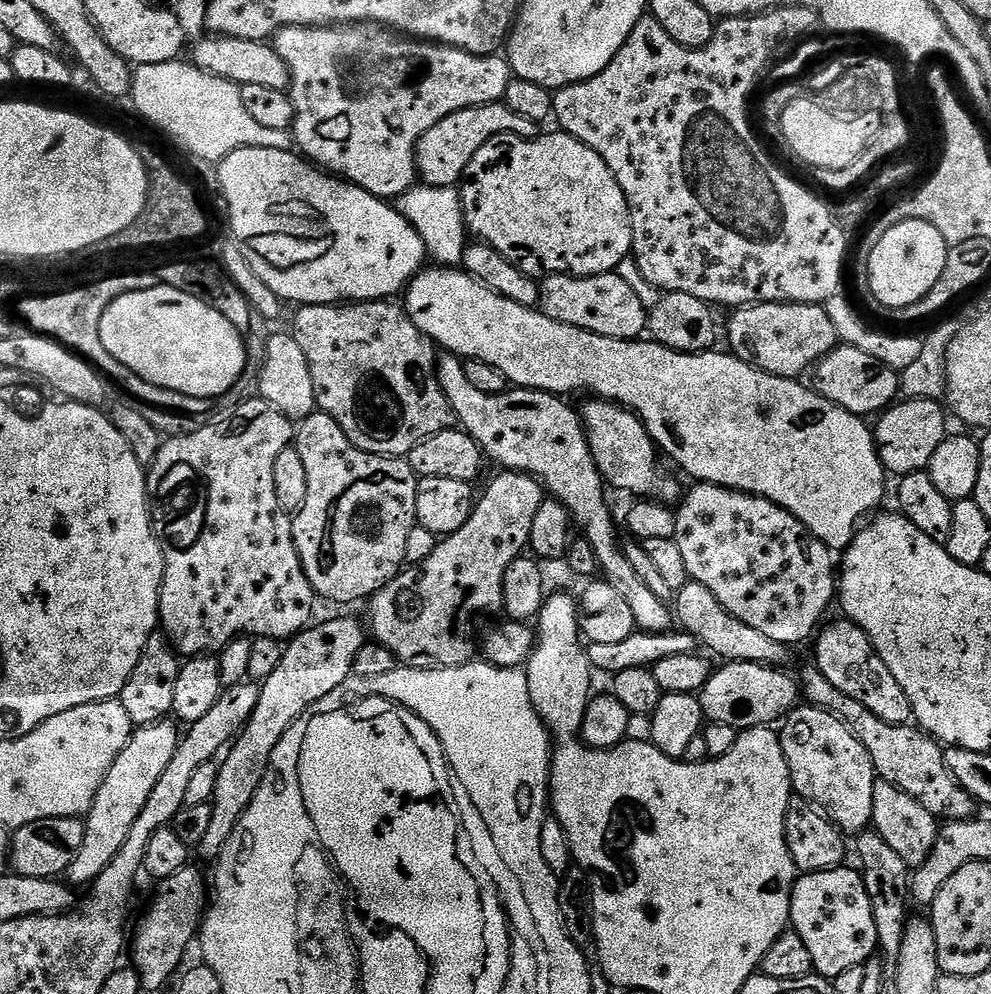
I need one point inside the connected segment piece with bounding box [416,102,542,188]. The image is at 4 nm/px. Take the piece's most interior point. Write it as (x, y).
(442, 154)

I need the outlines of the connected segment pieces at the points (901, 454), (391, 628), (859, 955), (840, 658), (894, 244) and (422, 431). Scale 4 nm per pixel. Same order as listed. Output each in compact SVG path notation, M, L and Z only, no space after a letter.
M905 399L903 401L904 404L900 403L896 402L885 408L883 412L879 413L878 419L875 421L877 424L874 424L876 449L880 455L882 466L884 467L885 473L892 475L893 472L893 477L896 478L925 471L930 458L934 458L934 450L938 450L938 446L942 446L944 437L949 435L950 432L950 428L948 428L949 417L946 415L946 408L943 403L934 400L914 399Z
M497 471L485 492L479 493L476 509L470 514L466 526L453 536L445 536L426 558L426 562L405 567L399 576L367 601L367 627L375 643L386 646L396 655L401 665L409 668L453 668L469 663L477 655L478 644L472 640L472 619L483 612L499 613L504 607L502 578L506 566L514 562L528 548L530 526L534 526L534 514L546 499L544 485L525 472Z
M841 866L825 872L805 872L792 887L791 927L806 942L810 950L815 975L835 978L851 968L858 968L877 955L878 930L874 930L874 910L870 910L870 894L866 894L864 879L855 867Z
M839 619L833 624L825 623L815 637L815 668L826 678L826 682L830 682L830 686L842 690L842 694L850 694L854 702L862 702L862 706L866 706L870 714L878 714L882 722L908 724L913 719L913 714L910 698L906 698L906 690L898 686L898 681L894 678L894 674L890 674L886 662L878 658L868 635L852 620Z
M903 220L898 226L890 226L890 230L886 230L882 239L867 253L868 288L881 304L881 309L905 308L930 294L934 282L942 278L942 270L946 270L949 247L930 222Z
M399 303L306 304L295 311L290 332L310 362L316 407L342 426L358 450L404 458L430 434L456 424L436 376L438 345L414 326Z

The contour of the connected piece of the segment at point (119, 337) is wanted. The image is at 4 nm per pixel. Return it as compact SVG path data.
M164 282L146 290L120 292L100 319L102 346L122 366L154 386L210 401L229 395L243 374L249 362L249 345L243 338L209 301L192 297L180 286L167 288Z

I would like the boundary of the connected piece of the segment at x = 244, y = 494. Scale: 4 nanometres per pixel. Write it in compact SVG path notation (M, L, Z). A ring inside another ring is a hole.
M259 398L245 399L242 405L244 408L238 409L229 420L208 424L205 428L190 433L189 436L176 436L173 440L165 439L146 472L152 526L156 529L156 536L160 539L160 549L164 555L164 584L160 588L158 624L168 637L169 645L184 658L219 653L220 649L225 648L231 640L243 636L248 638L265 636L287 642L313 623L312 611L315 610L316 604L318 605L316 591L306 578L306 570L302 570L300 555L294 546L293 517L286 510L282 510L282 506L278 506L278 493L274 490L274 458L278 458L278 454L282 454L282 450L286 450L293 443L293 421L287 420L282 413L274 410L274 406Z

